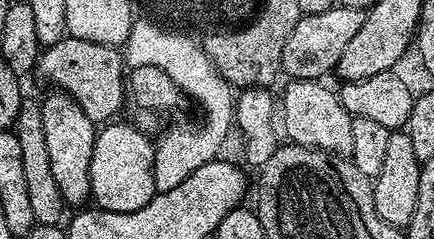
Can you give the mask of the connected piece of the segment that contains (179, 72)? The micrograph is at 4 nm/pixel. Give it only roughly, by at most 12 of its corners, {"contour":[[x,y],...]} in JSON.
{"contour":[[150,19],[130,28],[127,66],[154,65],[198,100],[202,121],[154,146],[154,191],[215,160],[236,93],[203,46]]}

